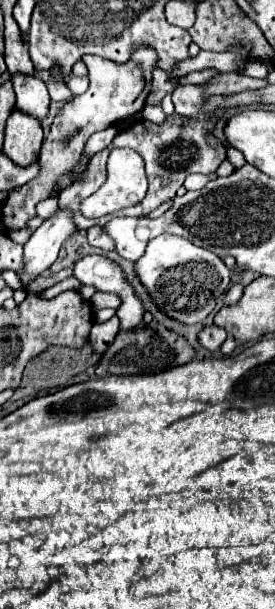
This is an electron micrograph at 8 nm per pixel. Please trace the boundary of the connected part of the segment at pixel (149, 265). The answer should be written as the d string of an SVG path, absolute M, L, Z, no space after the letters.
M159 235L155 237L145 255L137 261L135 271L141 283L147 287L155 303L173 319L181 323L199 323L203 321L217 305L219 297L223 297L231 271L223 263L221 257L209 253L209 249L197 247L191 241L177 235Z

